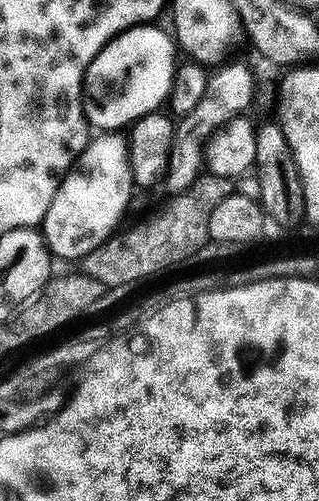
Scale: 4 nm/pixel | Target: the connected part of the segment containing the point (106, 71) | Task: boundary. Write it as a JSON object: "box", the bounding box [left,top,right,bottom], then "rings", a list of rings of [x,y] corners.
{"box":[82,24,176,131],"rings":[[[157,24],[137,25],[134,29],[125,29],[119,37],[113,37],[92,59],[86,77],[82,81],[82,111],[86,120],[95,130],[122,131],[149,113],[159,112],[170,101],[175,92],[174,53],[176,45],[171,34],[157,29]]]}

